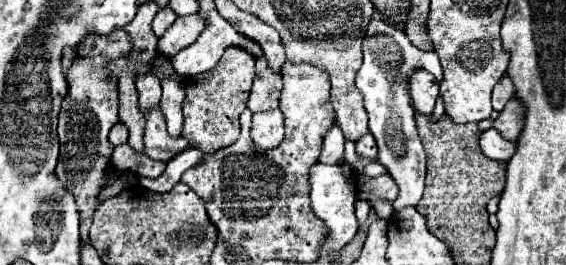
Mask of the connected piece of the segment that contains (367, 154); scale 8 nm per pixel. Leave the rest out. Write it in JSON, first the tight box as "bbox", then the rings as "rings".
{"bbox":[357,132,377,160],"rings":[[[367,132],[359,142],[357,142],[357,154],[369,160],[377,158],[377,146],[375,146],[375,138]]]}

